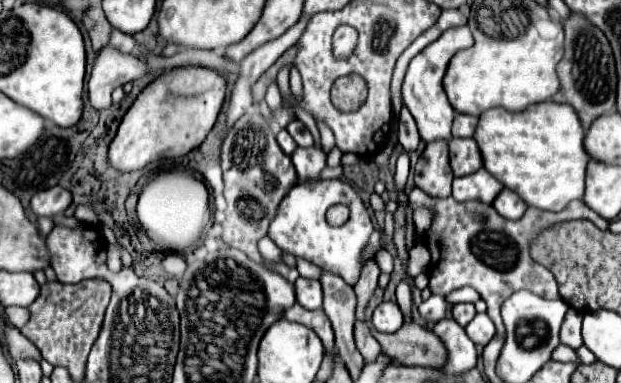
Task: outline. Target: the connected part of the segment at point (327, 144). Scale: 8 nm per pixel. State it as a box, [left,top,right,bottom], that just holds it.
[316,121,335,154]

